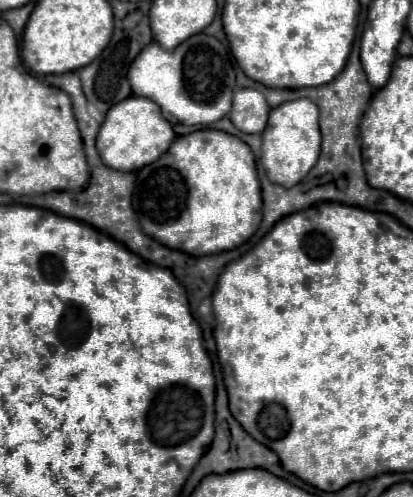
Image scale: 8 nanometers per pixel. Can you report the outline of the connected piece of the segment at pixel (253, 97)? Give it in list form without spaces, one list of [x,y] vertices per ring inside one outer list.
[[[240,88],[234,94],[230,120],[232,124],[246,134],[260,134],[264,130],[264,124],[268,122],[270,106],[262,92],[254,88]]]

